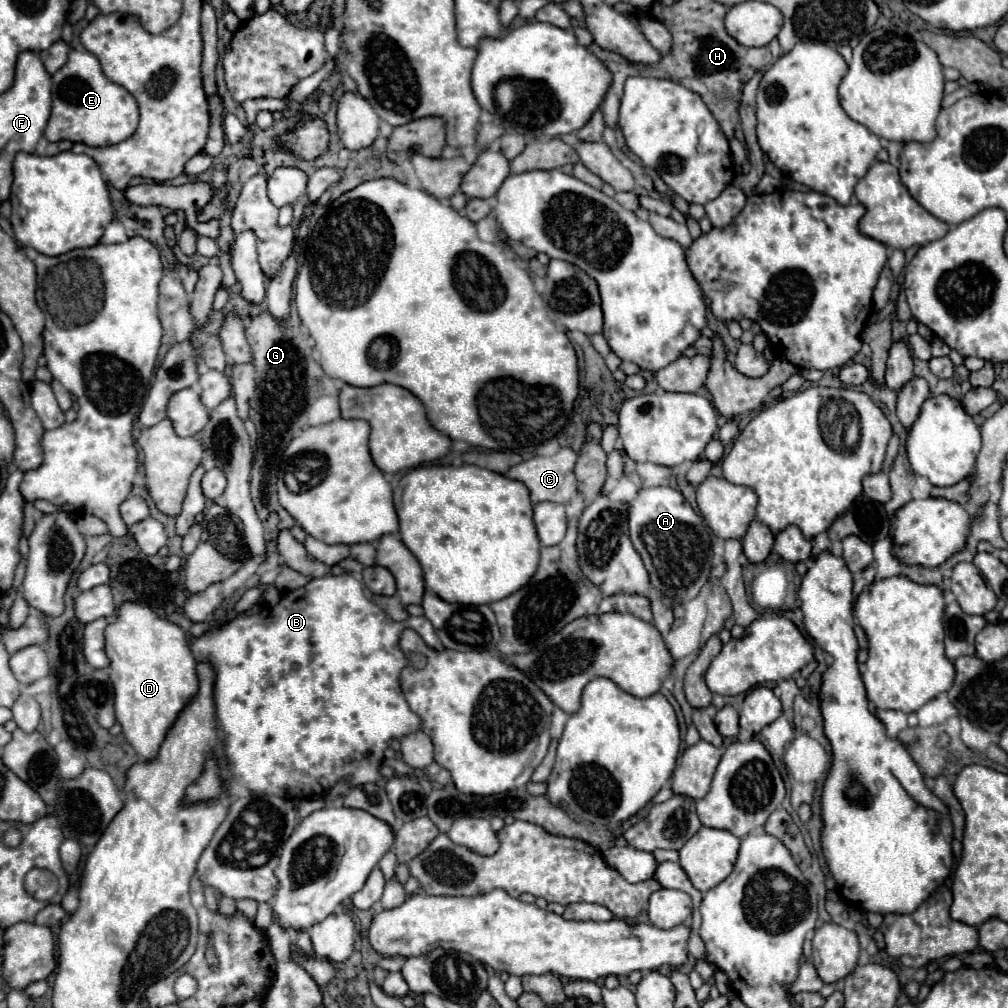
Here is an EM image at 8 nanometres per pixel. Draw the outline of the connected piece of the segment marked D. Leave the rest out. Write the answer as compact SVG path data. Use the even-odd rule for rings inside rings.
M128 600L120 604L116 618L108 622L104 636L106 654L110 658L106 672L114 686L116 720L122 724L122 734L132 748L144 756L144 760L152 760L178 712L198 692L196 660L182 628L156 616L148 604Z

